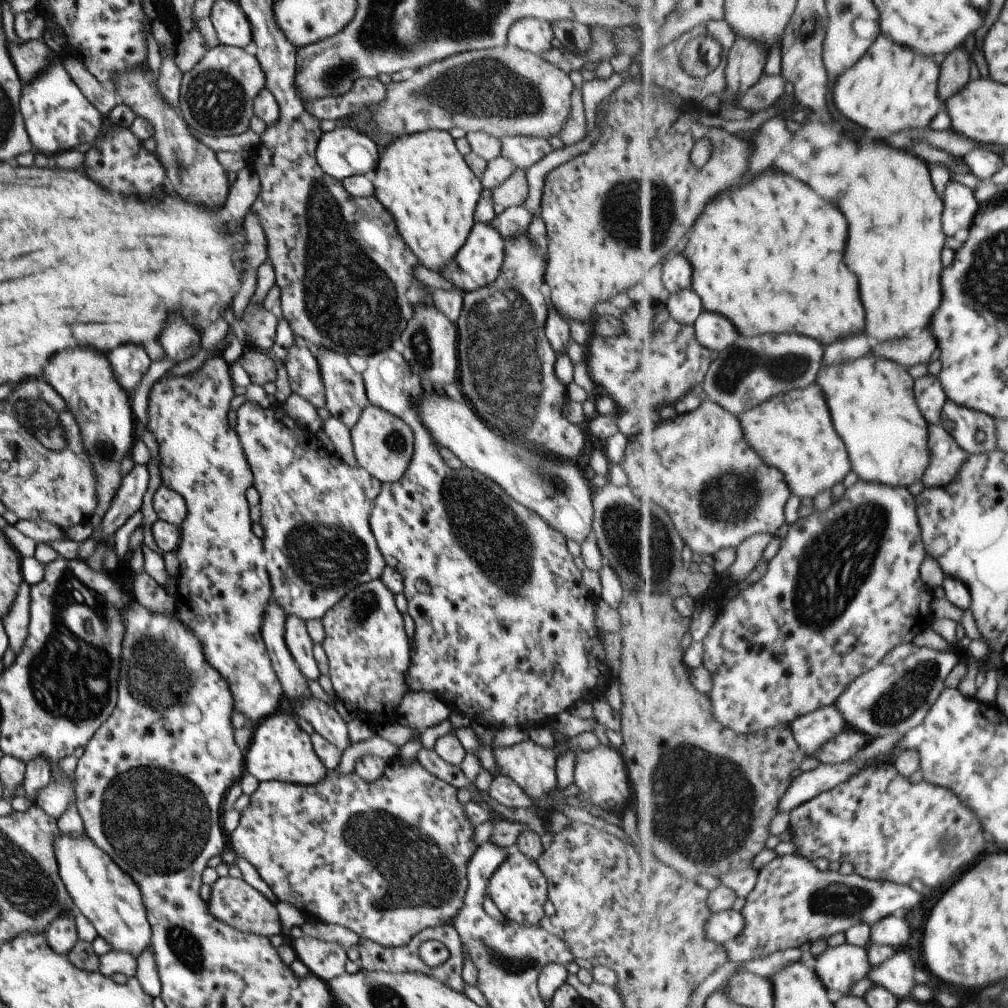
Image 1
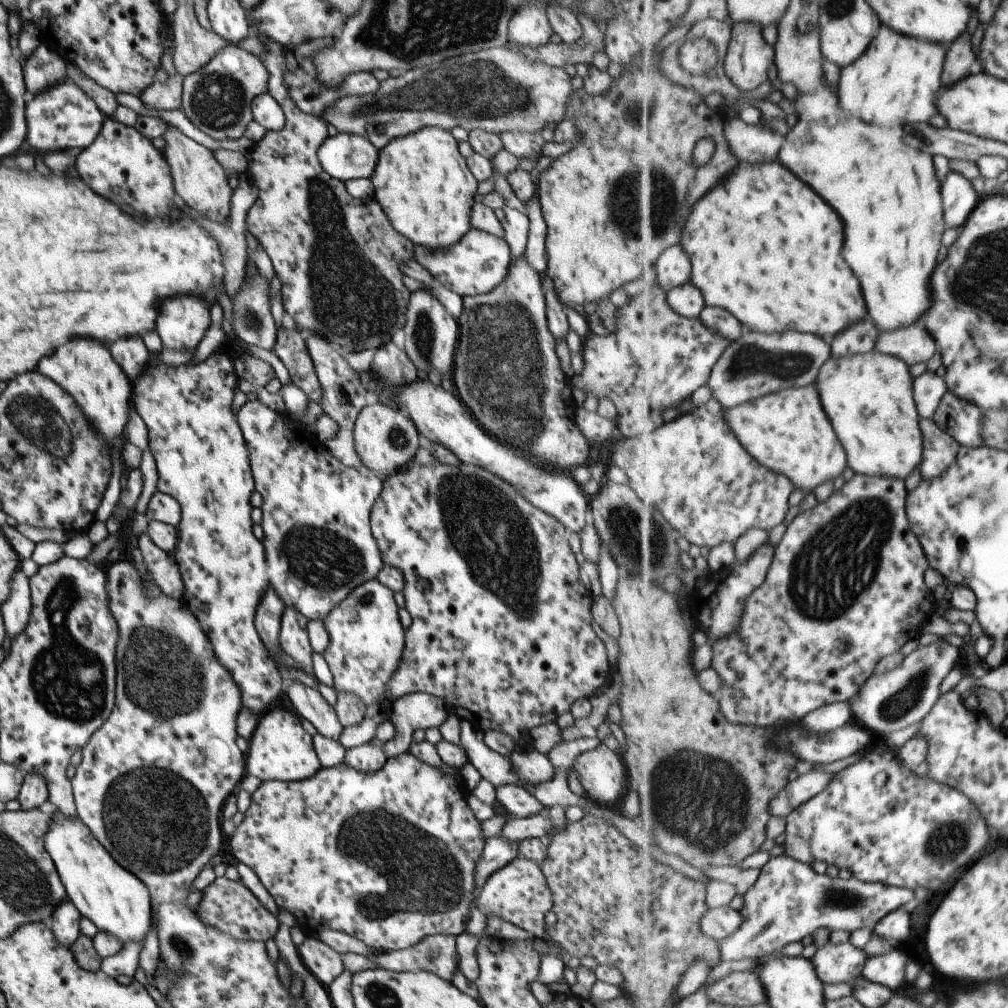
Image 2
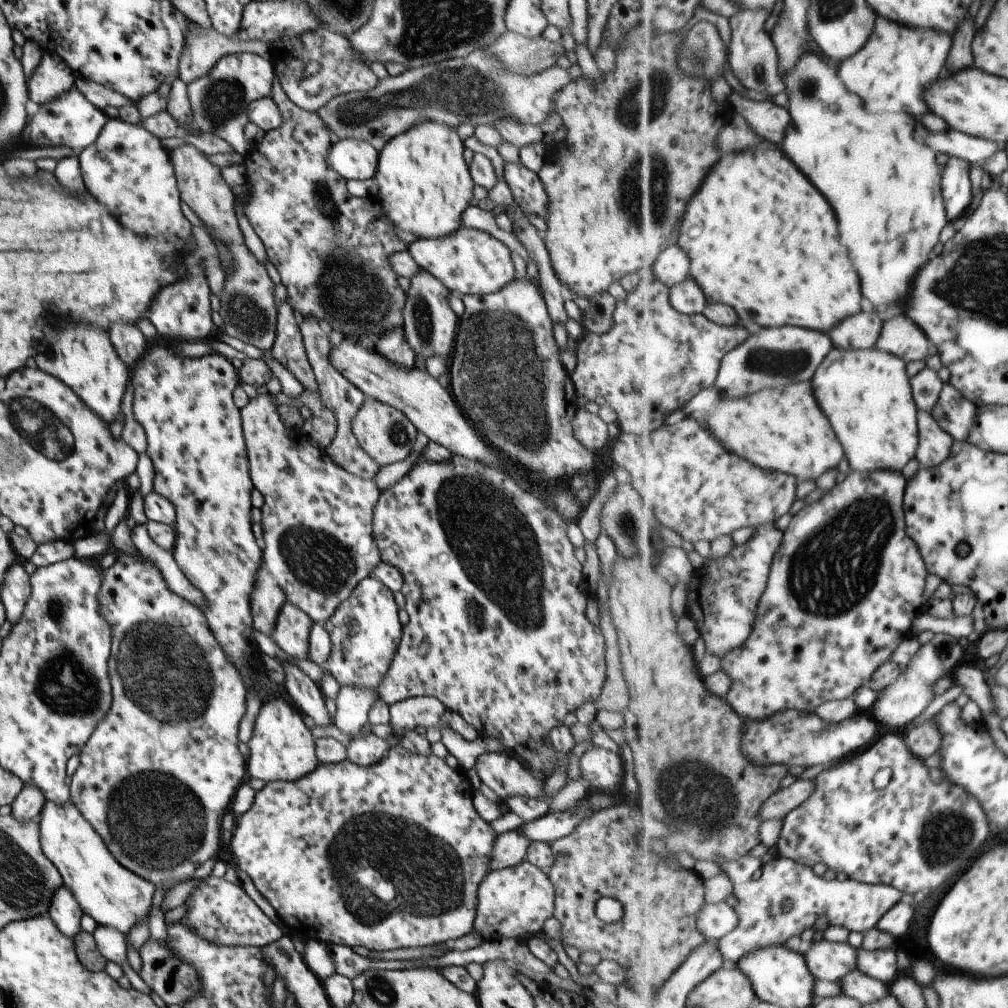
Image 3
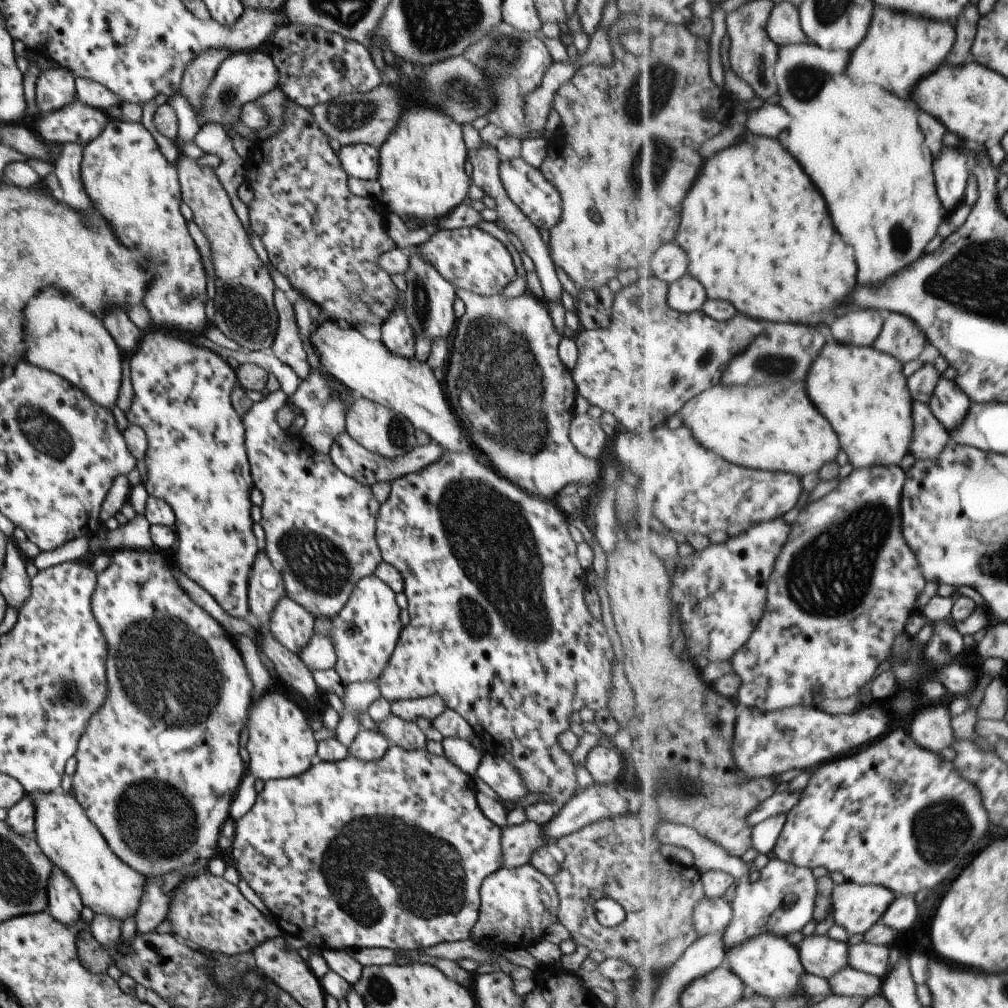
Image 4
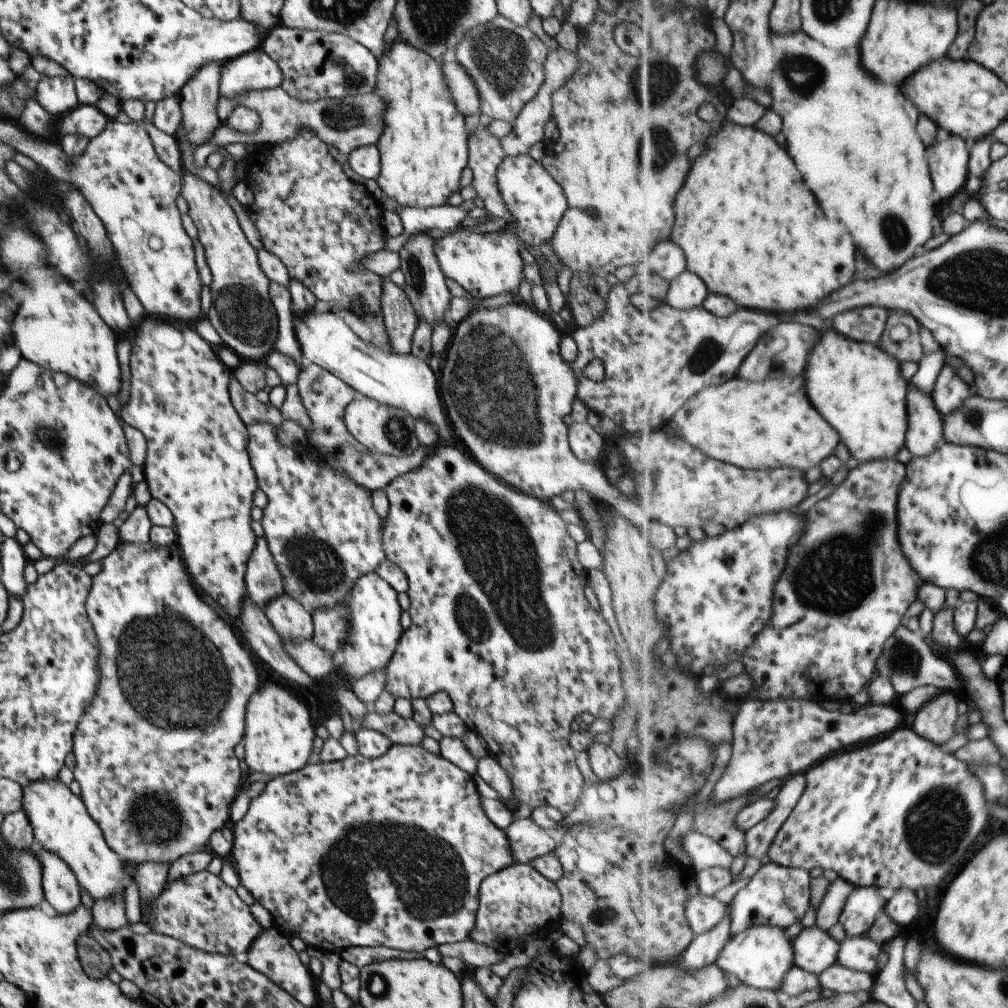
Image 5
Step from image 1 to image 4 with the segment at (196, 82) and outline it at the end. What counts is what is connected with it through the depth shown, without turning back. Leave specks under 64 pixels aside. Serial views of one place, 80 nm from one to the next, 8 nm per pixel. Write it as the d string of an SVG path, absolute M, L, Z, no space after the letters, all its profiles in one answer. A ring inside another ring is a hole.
M261 49L253 51L239 51L227 54L217 67L213 78L206 86L202 97L202 108L200 109L199 122L221 123L224 130L231 138L231 146L239 158L247 158L250 142L241 135L235 134L230 129L230 123L238 120L239 109L248 102L257 100L261 95L277 87L278 74L273 61Z

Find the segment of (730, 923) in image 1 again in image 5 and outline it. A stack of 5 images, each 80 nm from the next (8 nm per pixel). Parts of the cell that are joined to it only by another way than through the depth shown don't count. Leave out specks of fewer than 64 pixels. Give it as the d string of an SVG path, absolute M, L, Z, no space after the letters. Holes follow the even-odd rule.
M701 892L689 897L685 905L685 914L695 936L717 926L726 915L727 905L729 904L719 902L717 898Z

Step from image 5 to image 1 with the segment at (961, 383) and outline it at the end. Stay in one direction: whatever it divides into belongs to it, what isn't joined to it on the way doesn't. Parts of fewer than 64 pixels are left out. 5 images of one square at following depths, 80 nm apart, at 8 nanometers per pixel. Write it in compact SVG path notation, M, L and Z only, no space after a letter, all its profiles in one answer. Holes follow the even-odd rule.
M945 403L940 424L971 454L986 453L998 448L998 428L992 416L954 403Z

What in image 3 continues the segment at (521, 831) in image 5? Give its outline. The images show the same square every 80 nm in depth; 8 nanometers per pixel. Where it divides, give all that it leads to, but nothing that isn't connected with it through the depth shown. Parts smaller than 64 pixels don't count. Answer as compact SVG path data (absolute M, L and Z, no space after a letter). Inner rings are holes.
M507 831L496 835L493 846L491 846L491 854L489 854L487 873L515 866L515 864L522 862L529 842L523 834L515 831Z

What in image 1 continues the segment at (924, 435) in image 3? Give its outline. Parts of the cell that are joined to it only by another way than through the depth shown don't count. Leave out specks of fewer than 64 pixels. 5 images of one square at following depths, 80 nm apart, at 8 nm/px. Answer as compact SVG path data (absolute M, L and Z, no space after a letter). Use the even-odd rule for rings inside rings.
M939 424L929 426L929 448L933 452L933 460L922 481L926 487L945 486L956 479L966 463L968 452Z

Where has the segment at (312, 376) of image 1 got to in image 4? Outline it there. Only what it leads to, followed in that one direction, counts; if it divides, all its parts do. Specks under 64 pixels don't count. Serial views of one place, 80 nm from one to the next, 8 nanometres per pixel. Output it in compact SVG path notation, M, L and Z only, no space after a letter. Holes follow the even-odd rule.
M277 287L273 289L272 299L278 324L270 349L281 362L293 370L299 380L303 380L309 372L310 364L302 347L293 307L283 291Z

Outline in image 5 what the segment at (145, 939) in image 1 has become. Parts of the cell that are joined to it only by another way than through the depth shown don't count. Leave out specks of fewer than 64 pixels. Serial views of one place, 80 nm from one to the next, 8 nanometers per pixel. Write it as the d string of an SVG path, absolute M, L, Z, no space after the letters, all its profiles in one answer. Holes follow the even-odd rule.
M41 779L34 780L21 787L21 809L29 821L35 844L43 847L45 850L56 854L68 864L68 867L74 872L78 885L90 894L92 900L99 900L113 895L121 895L127 886L129 880L124 873L124 864L118 859L118 856L106 845L101 829L97 823L89 816L85 805L78 796L73 795L67 785L61 783L59 779Z

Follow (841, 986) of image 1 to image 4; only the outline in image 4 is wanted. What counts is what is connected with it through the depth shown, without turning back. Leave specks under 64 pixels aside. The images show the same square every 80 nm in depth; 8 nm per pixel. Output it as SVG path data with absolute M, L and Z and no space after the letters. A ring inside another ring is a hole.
M814 933L804 937L798 948L807 972L829 980L843 967L849 966L848 946L848 942Z

